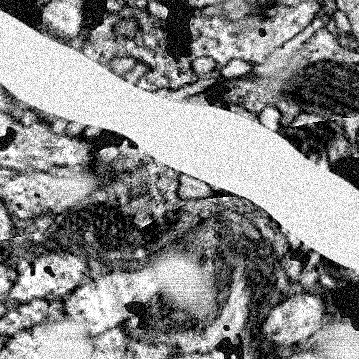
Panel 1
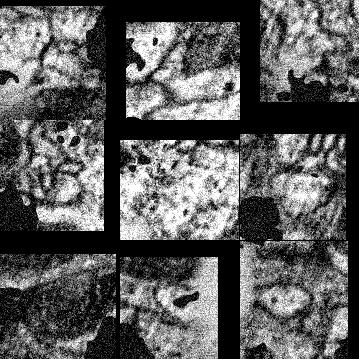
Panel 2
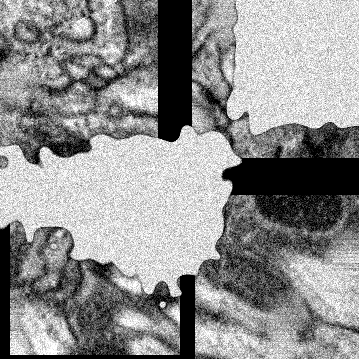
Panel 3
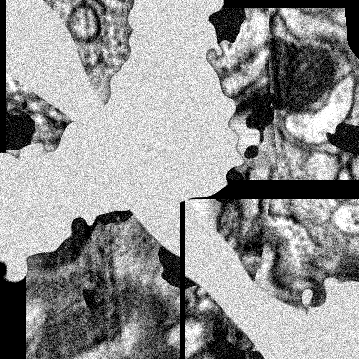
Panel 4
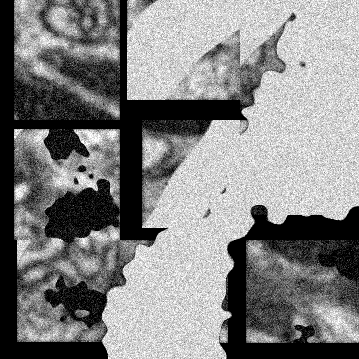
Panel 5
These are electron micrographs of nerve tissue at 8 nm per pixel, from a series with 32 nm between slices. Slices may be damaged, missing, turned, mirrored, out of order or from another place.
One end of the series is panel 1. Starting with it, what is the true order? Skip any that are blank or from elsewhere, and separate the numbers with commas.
1, 3, 4, 2, 5

